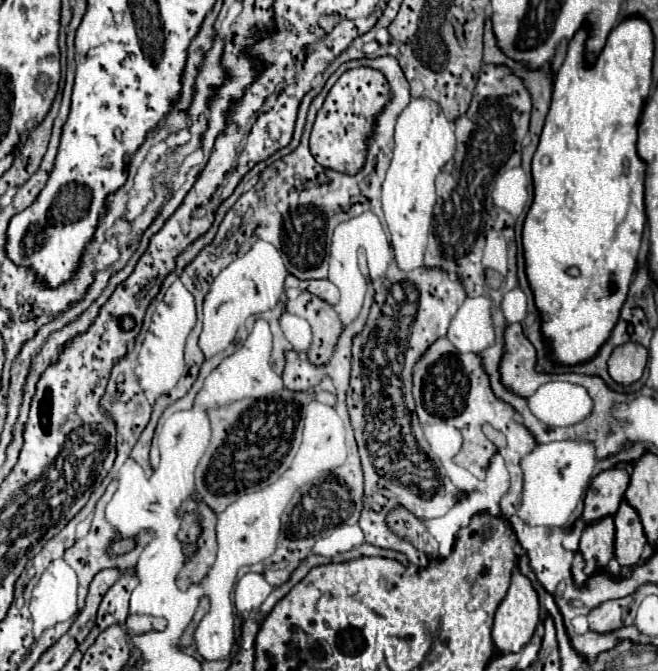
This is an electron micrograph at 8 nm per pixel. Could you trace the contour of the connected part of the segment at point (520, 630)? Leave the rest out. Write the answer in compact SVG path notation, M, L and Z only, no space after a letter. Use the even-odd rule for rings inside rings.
M519 571L511 577L511 587L501 601L501 605L495 611L495 623L493 623L493 643L499 653L517 653L529 639L533 637L533 631L539 621L539 599L537 593L527 577L523 577Z

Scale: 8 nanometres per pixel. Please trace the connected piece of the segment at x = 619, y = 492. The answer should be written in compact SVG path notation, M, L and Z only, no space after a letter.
M609 469L599 473L587 491L583 521L585 525L597 523L599 519L613 517L619 509L619 503L625 497L625 489L629 485L629 475L625 469Z

